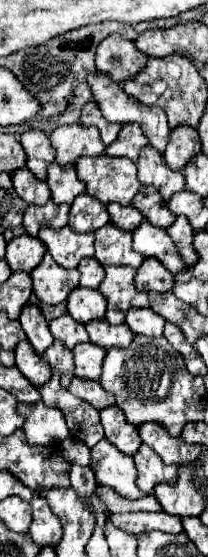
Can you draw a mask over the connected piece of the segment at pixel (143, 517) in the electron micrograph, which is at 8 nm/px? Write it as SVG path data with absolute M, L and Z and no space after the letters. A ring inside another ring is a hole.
M137 512L137 514L111 514L111 524L139 536L141 532L167 532L167 534L179 534L183 532L181 518L171 516L167 512Z

